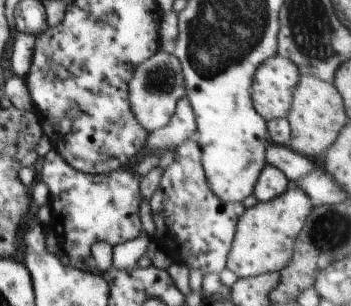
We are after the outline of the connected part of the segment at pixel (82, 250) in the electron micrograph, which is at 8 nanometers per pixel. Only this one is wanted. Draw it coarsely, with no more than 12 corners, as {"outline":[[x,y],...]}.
{"outline":[[40,159],[52,231],[87,271],[97,242],[141,235],[134,167],[89,174]]}

